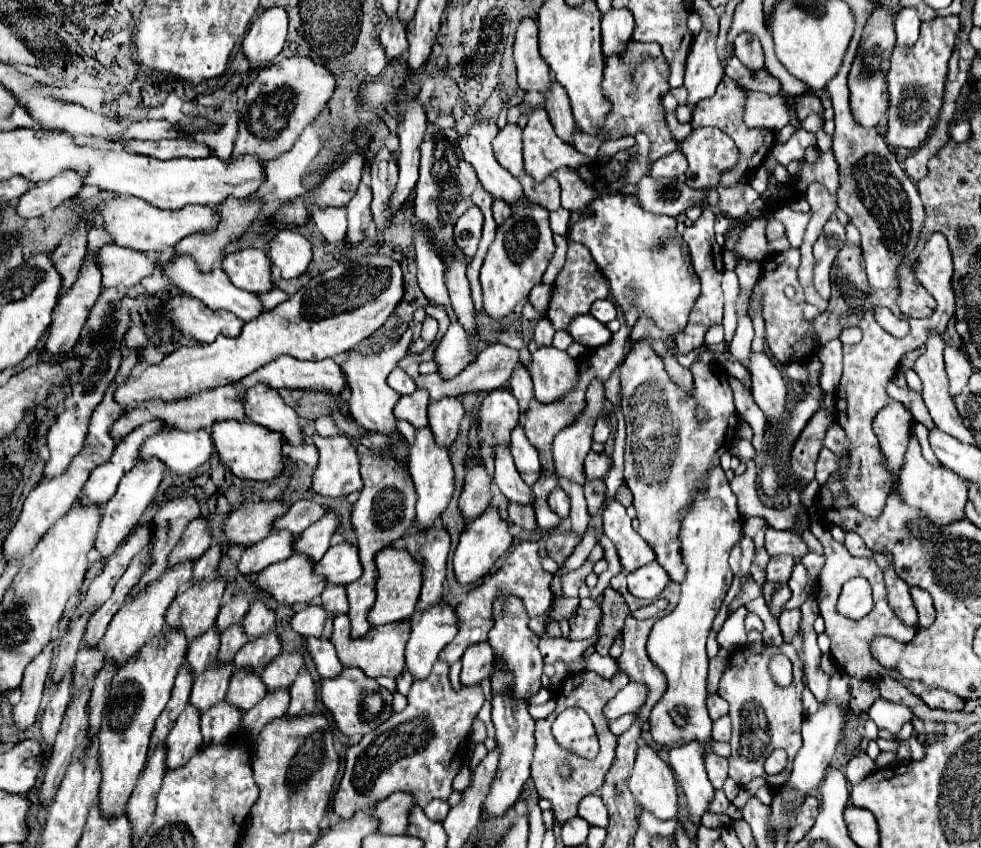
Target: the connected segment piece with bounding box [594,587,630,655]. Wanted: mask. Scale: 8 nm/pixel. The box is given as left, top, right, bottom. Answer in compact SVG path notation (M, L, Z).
M610 587L604 591L600 609L602 609L602 621L598 627L598 639L596 639L594 647L600 655L608 655L610 645L614 643L616 635L620 633L624 619L628 617L630 611L628 611L626 601L620 595L616 595L616 591L612 591Z

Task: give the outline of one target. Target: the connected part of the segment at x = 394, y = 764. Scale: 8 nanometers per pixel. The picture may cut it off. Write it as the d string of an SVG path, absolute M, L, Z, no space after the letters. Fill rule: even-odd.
M436 661L432 673L410 687L408 705L402 713L392 715L380 729L348 747L344 757L346 769L334 793L332 811L340 819L348 819L364 809L364 805L374 805L394 791L412 793L420 807L432 799L446 801L452 793L452 779L466 757L470 727L482 703L484 693L480 685L454 691L448 681L448 665Z

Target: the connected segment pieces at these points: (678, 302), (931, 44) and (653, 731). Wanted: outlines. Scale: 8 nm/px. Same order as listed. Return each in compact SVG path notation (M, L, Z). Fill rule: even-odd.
M600 195L590 203L592 215L582 215L570 231L570 239L586 245L592 253L592 259L600 271L610 281L610 291L614 301L620 305L622 313L636 309L638 315L648 313L660 329L666 333L678 333L686 327L688 315L700 295L700 281L688 263L688 251L682 235L676 233L676 219L666 215L652 215L640 207L636 195Z
M956 15L936 17L932 21L924 21L920 29L920 37L912 49L894 47L892 51L892 67L888 71L888 125L886 125L886 141L890 147L918 149L928 139L928 133L934 125L934 119L942 107L944 81L948 71L948 59L952 55L956 35L960 23Z
M722 467L710 469L708 491L698 495L690 513L682 521L680 543L684 565L688 567L686 579L682 581L682 597L676 609L658 619L648 635L646 651L650 661L664 673L668 687L660 701L654 705L650 713L650 735L658 745L674 747L678 739L686 743L698 739L702 745L710 739L712 719L706 711L706 671L708 671L708 657L706 657L706 637L710 633L712 621L720 611L720 605L732 585L732 571L728 565L730 549L738 543L742 533L742 515L738 513L736 495L730 491L728 479ZM676 707L686 709L686 725L680 729L674 723Z

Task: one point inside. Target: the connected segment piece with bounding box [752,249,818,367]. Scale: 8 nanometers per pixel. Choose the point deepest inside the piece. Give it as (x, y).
(789, 336)

